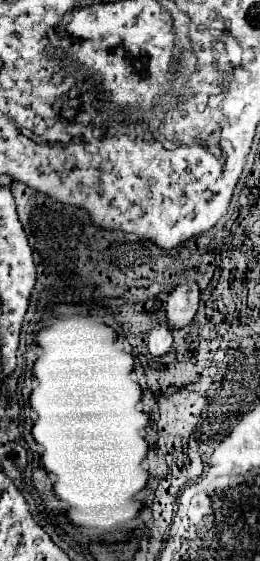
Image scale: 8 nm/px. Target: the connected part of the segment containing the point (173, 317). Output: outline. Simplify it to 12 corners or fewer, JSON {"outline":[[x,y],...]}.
{"outline":[[188,280],[168,296],[172,330],[190,324],[198,312],[198,284]]}

